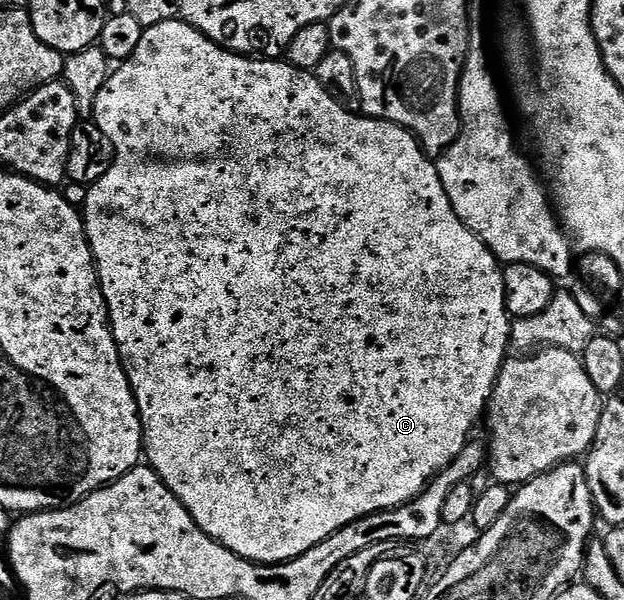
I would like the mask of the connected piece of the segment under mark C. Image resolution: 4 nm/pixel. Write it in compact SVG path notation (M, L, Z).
M180 17L145 27L139 48L135 48L128 62L120 63L108 75L105 86L95 96L91 118L113 146L113 163L107 176L87 189L83 205L85 239L89 242L93 260L97 264L97 280L101 284L101 295L105 297L105 307L109 309L109 327L113 330L113 339L125 366L125 375L129 377L133 397L137 400L144 457L167 484L167 488L175 492L183 508L191 512L195 524L199 524L207 536L247 560L276 564L290 562L303 556L303 552L311 552L315 544L323 544L323 540L347 528L347 524L396 506L405 506L412 498L419 497L441 470L452 464L463 448L469 445L469 433L476 428L480 418L482 421L486 417L501 366L511 350L511 315L505 308L502 263L485 247L483 240L479 240L479 236L471 233L459 220L459 216L455 216L455 208L451 208L451 200L447 200L443 180L439 180L436 161L421 149L417 137L394 122L382 122L380 118L358 116L345 110L338 102L331 100L327 92L323 92L323 84L319 84L316 73L297 70L284 60L258 60L253 56L225 50Z

